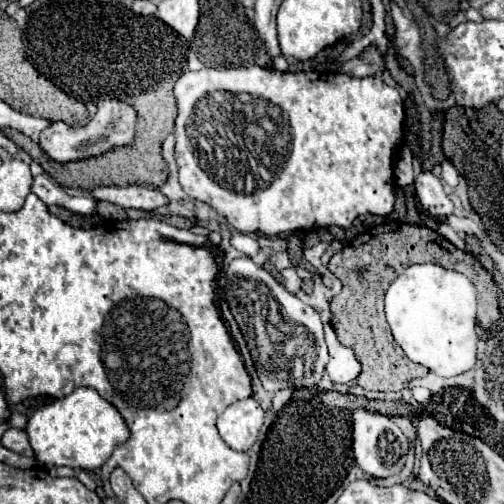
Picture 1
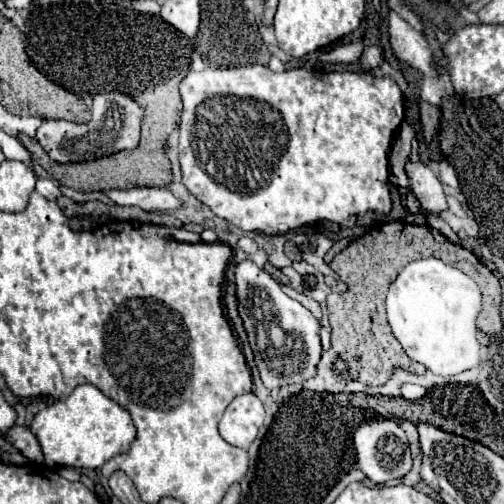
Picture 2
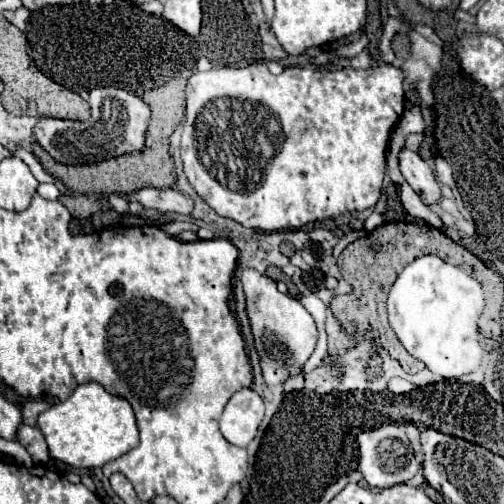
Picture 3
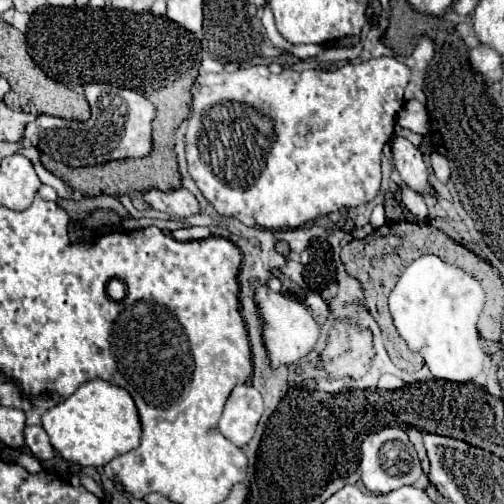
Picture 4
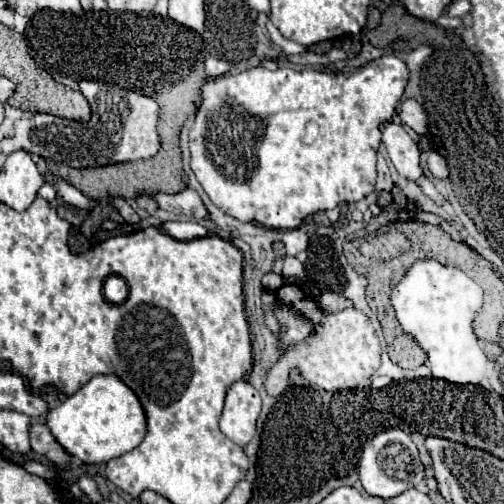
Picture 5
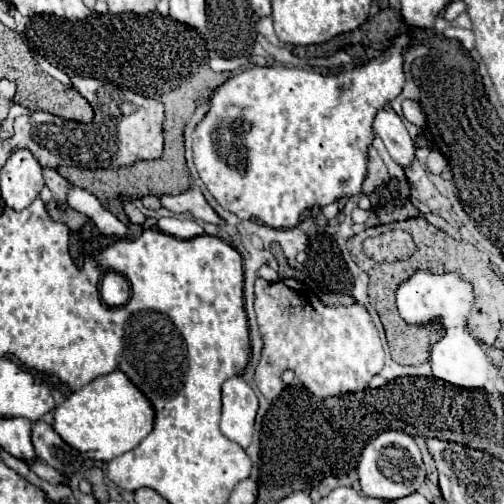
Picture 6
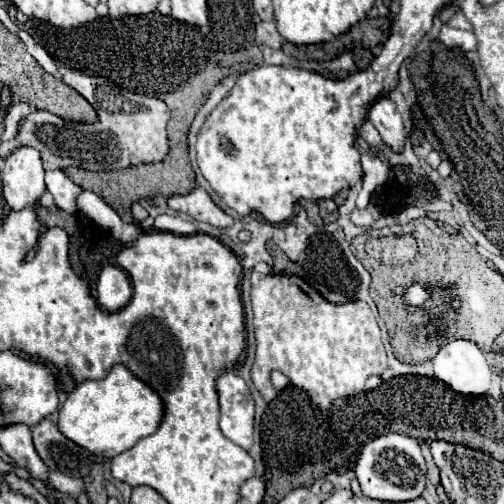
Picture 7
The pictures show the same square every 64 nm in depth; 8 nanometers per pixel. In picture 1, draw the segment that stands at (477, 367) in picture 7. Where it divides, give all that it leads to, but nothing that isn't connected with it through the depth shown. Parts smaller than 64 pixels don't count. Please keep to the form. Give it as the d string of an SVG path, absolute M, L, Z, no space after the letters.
M436 264L410 266L386 290L386 318L406 356L438 376L458 376L476 364L476 288L464 274Z

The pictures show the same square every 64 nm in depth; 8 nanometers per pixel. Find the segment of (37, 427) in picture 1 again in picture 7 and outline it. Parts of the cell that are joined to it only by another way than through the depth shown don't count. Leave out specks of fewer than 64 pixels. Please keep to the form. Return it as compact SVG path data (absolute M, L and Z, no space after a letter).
M116 364L106 378L78 384L74 392L68 394L58 414L58 430L68 440L96 456L114 458L130 450L140 438L152 434L160 426L164 406L160 404L156 392L136 380L136 376L132 376L124 364Z

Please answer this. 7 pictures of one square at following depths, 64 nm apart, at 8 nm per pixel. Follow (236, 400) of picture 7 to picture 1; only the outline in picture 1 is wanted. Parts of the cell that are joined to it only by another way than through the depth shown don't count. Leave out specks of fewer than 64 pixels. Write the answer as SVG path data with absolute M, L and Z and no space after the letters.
M254 398L238 400L230 404L218 418L218 432L222 440L238 452L246 452L256 442L256 436L264 424L264 410Z

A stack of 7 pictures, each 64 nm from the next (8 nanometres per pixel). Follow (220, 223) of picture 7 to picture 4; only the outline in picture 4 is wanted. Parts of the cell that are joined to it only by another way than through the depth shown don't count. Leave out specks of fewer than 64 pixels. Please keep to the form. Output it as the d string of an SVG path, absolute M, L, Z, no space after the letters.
M156 188L148 190L142 194L144 200L160 212L166 212L170 216L178 216L178 218L188 218L192 214L198 214L198 200L184 188L178 190L170 190L170 192L160 192Z

